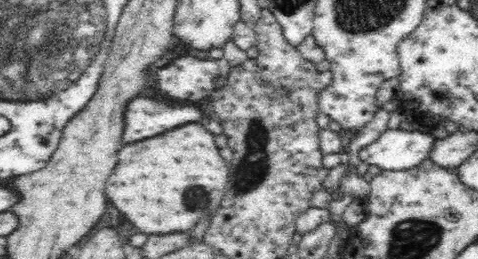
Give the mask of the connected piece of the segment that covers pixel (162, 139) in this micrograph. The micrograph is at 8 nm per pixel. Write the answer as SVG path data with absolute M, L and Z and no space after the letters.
M187 124L143 142L123 144L105 194L143 234L191 232L197 220L212 216L221 205L229 177L213 134L201 124Z

